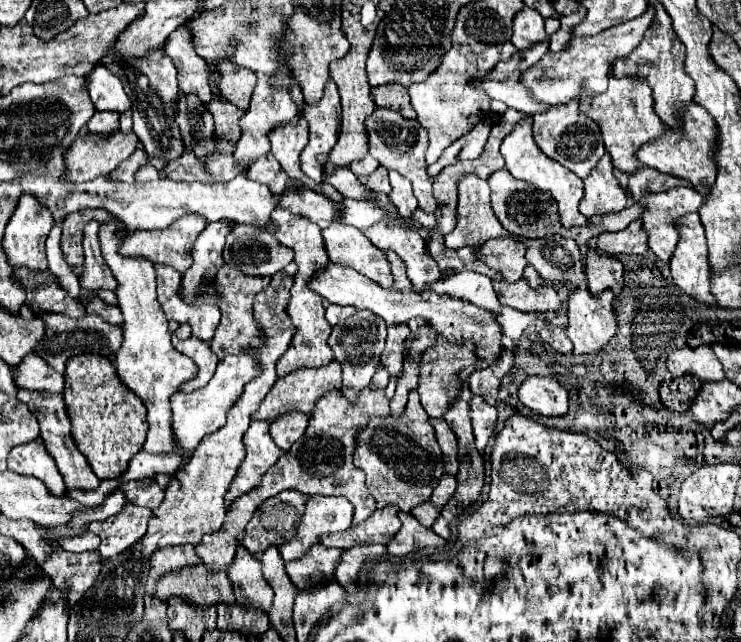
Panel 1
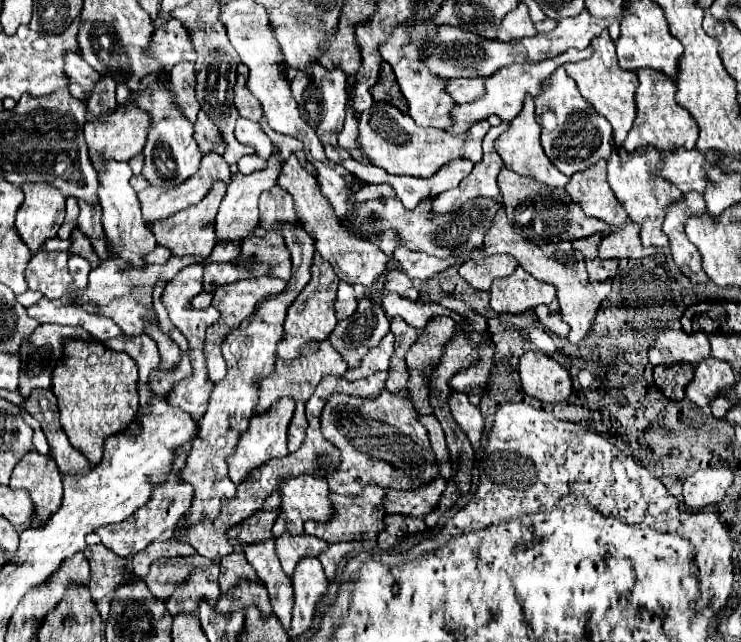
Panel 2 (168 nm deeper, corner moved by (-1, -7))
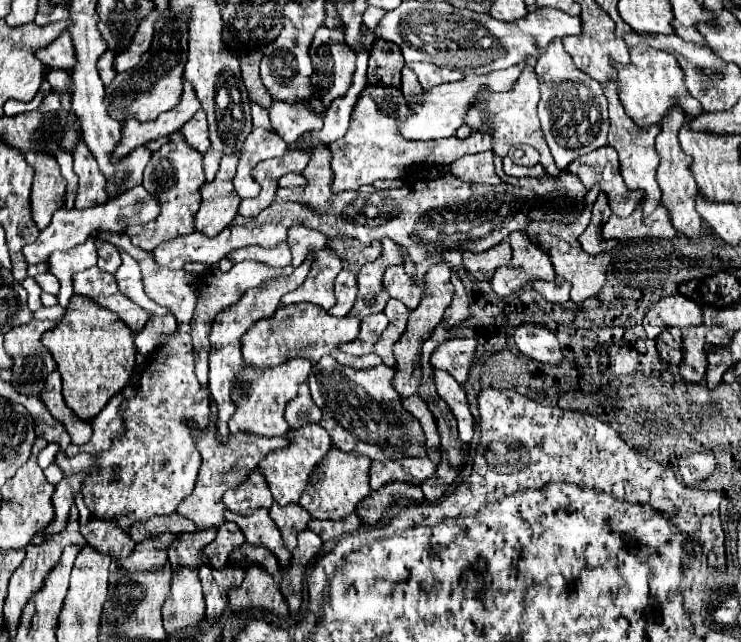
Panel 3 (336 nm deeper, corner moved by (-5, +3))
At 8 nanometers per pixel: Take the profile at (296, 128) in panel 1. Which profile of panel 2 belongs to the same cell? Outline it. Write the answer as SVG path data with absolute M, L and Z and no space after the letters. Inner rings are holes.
M295 155L289 157L283 163L277 183L283 191L287 191L293 197L295 213L297 213L301 225L307 227L307 231L311 231L311 235L315 235L315 247L317 247L319 255L333 265L333 269L335 269L335 273L341 281L351 283L351 285L369 287L379 277L379 273L385 271L385 265L387 265L389 257L373 241L357 239L355 235L349 235L349 231L345 231L339 225L339 219L335 215L335 211L331 211L327 199L323 199L323 195L319 191L317 179L299 165Z

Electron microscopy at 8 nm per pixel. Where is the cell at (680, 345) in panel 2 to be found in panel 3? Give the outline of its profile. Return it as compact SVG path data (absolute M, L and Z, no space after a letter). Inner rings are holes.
M683 295L661 299L647 311L643 319L645 333L653 341L663 333L663 329L669 329L669 327L689 329L699 325L703 325L703 311L699 309L699 305L695 305L695 301Z

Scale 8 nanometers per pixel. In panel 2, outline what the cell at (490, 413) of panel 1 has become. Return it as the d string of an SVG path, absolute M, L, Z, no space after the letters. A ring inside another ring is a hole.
M451 391L447 403L449 403L455 423L465 431L473 449L479 449L479 441L483 437L483 417L481 417L479 409L469 403L467 395L457 393L457 391Z

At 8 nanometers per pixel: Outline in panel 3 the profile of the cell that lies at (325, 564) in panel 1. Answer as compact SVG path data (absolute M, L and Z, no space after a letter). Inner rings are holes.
M273 505L269 515L279 527L283 543L287 545L289 551L293 551L297 545L297 533L307 529L307 523L311 521L309 513L301 505L285 505L285 507Z

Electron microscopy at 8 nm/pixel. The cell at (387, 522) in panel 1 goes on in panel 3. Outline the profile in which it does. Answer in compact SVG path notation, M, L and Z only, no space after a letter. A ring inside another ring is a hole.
M331 447L327 457L315 467L307 493L301 495L299 503L303 505L303 509L307 509L307 513L313 519L343 521L343 517L347 517L347 513L357 513L359 503L371 495L369 471L371 471L369 457L355 457L353 453L341 453L339 449Z

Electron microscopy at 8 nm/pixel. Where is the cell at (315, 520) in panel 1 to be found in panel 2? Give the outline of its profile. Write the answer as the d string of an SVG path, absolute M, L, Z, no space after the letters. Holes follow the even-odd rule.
M297 475L297 477L287 477L279 483L279 495L281 495L281 513L273 525L273 535L283 535L285 531L291 531L291 535L301 535L303 533L303 523L307 519L327 519L331 513L331 503L327 503L327 479L317 477L317 475Z

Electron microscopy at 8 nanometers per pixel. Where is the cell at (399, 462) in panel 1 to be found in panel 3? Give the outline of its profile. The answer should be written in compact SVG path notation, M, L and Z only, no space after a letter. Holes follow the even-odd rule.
M325 355L317 365L313 365L309 375L311 397L321 409L323 417L319 425L329 431L331 443L343 453L359 453L363 457L371 457L371 461L399 461L399 457L427 457L427 449L423 449L423 429L419 429L419 421L411 417L401 405L399 393L391 387L395 369L387 365L379 365L369 371L355 371L351 367L339 365L331 355Z

